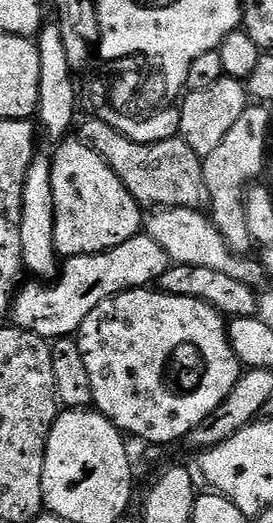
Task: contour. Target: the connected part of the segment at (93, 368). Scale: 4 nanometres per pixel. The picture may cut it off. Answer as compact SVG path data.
M148 287L130 289L98 303L86 315L78 340L90 375L95 412L129 438L141 437L149 446L168 447L171 441L183 442L188 432L220 406L242 375L242 366L230 347L226 321L219 311L198 299L152 291Z

